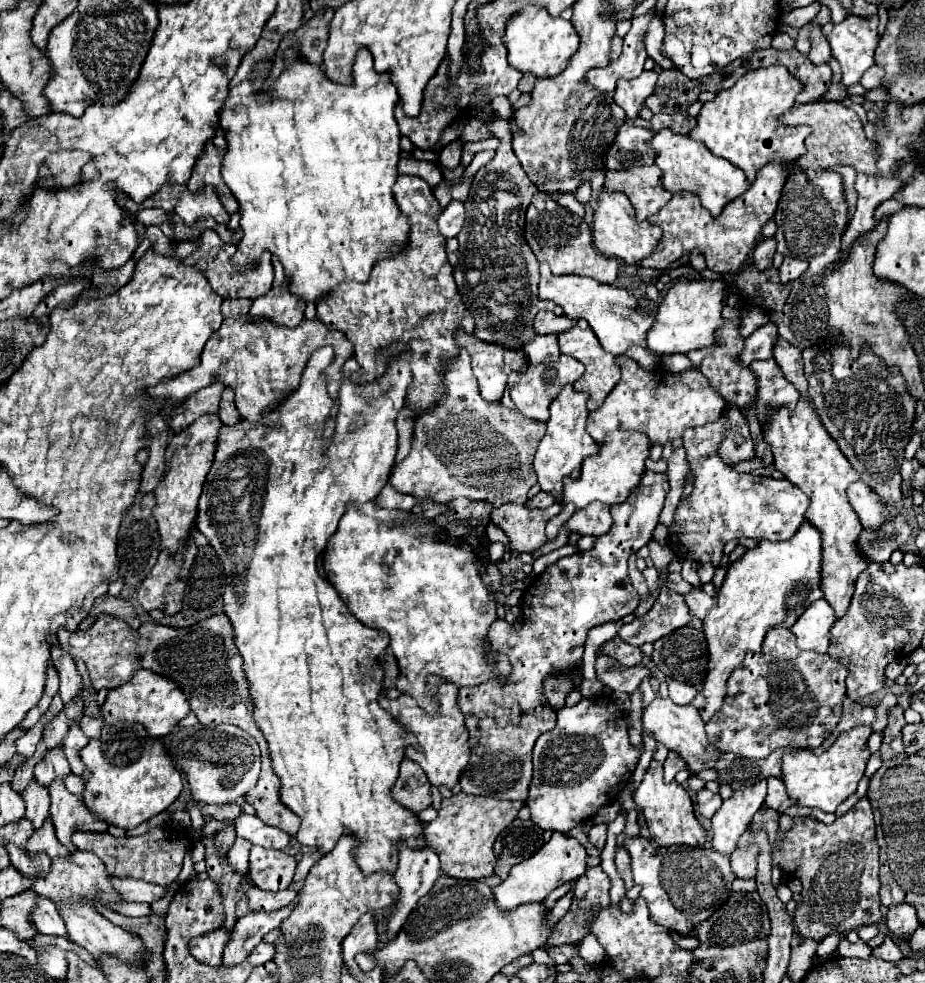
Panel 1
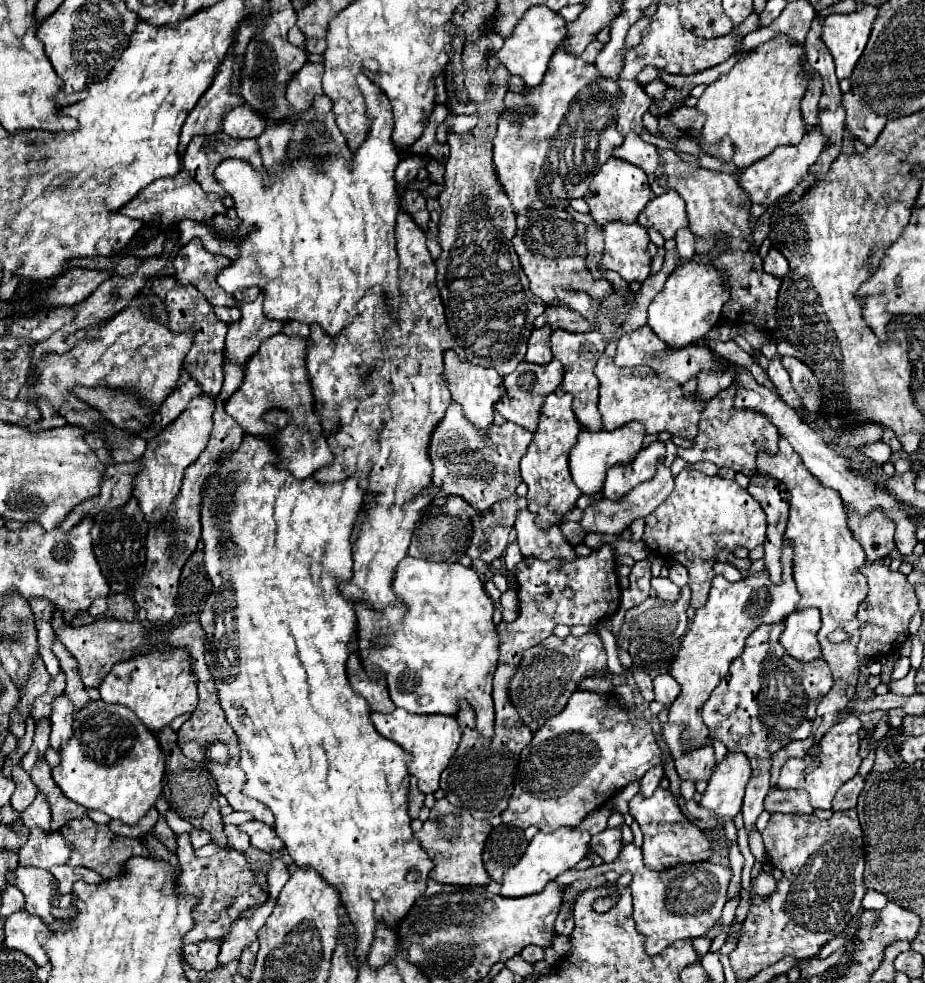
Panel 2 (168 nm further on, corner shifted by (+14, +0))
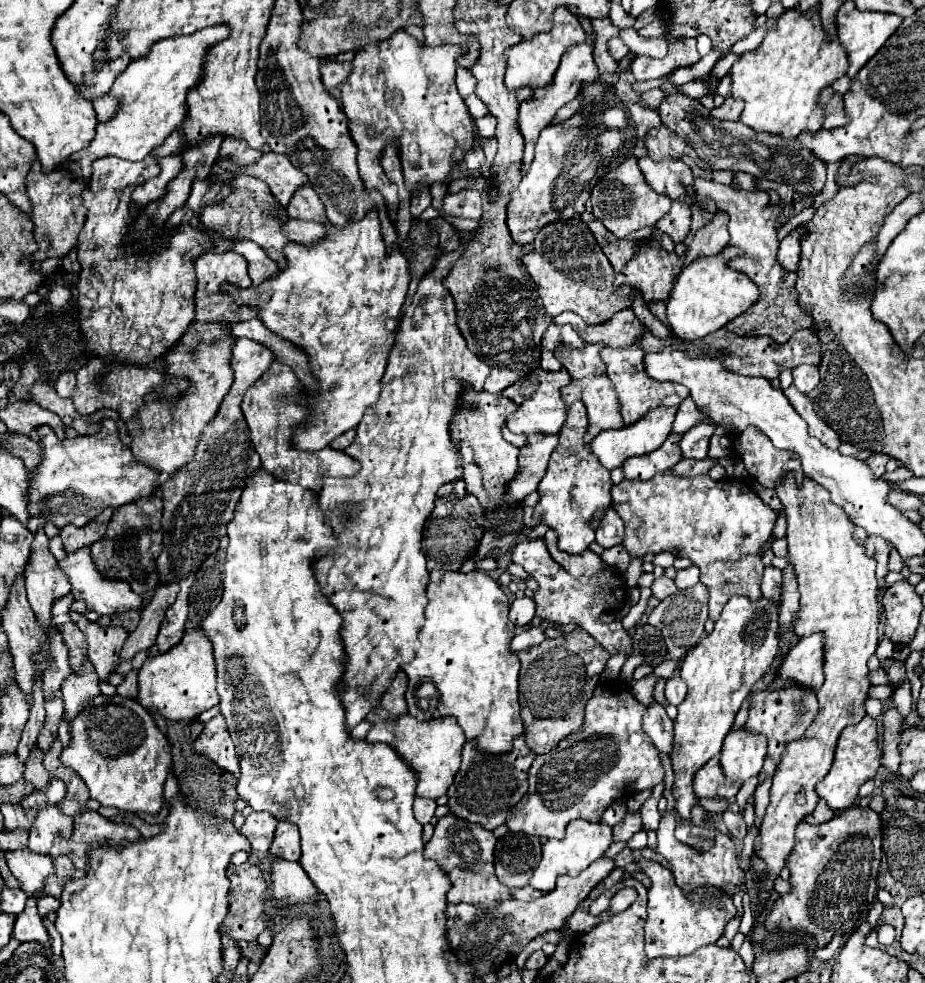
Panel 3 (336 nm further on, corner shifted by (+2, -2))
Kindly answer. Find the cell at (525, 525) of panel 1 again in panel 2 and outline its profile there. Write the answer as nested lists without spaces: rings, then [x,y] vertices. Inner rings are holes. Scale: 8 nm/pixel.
[[[520,510],[516,514],[514,530],[522,556],[534,556],[542,560],[550,560],[556,556],[560,556],[562,560],[576,558],[572,546],[568,544],[560,528],[554,524],[548,530],[542,530],[540,526],[536,526],[530,510]]]

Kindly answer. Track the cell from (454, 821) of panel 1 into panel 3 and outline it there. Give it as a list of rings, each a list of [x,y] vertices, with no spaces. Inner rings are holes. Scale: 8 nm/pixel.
[[[452,814],[438,820],[434,828],[434,836],[426,844],[424,858],[434,860],[448,874],[452,882],[452,888],[448,892],[450,904],[466,902],[466,904],[476,904],[482,908],[484,906],[492,908],[498,902],[512,898],[512,890],[500,884],[494,874],[494,846],[496,846],[494,834],[490,830],[484,830],[482,826],[460,822],[460,818],[452,818]]]

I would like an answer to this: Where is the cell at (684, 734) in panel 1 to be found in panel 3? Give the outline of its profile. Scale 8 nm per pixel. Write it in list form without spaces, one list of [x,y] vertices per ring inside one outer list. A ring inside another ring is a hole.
[[[718,756],[712,758],[704,770],[700,770],[694,778],[694,792],[700,796],[700,798],[732,798],[736,796],[740,790],[740,784],[734,782],[730,784],[722,772],[722,766],[720,766],[720,760]]]

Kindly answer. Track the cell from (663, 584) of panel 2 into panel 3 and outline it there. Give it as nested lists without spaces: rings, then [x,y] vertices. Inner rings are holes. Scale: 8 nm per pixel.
[[[660,576],[660,578],[654,580],[654,584],[650,586],[650,590],[652,590],[652,596],[654,596],[654,598],[664,600],[668,594],[674,594],[674,592],[676,592],[676,584],[674,584],[674,580],[668,578],[668,576]]]

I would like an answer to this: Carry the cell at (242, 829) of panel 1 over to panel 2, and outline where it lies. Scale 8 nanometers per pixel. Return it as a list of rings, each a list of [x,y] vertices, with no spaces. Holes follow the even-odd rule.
[[[252,820],[252,822],[238,824],[238,828],[250,836],[250,844],[254,848],[258,848],[258,850],[276,854],[278,850],[284,848],[284,842],[276,836],[276,830],[270,828],[270,826],[266,826],[266,824],[260,824],[260,822]]]

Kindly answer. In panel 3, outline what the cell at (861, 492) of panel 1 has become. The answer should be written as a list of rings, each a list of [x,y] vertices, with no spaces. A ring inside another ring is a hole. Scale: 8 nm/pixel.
[[[868,538],[868,542],[866,542],[866,554],[878,562],[876,578],[882,580],[888,574],[888,554],[890,554],[890,546],[884,540],[880,540],[880,538]]]

